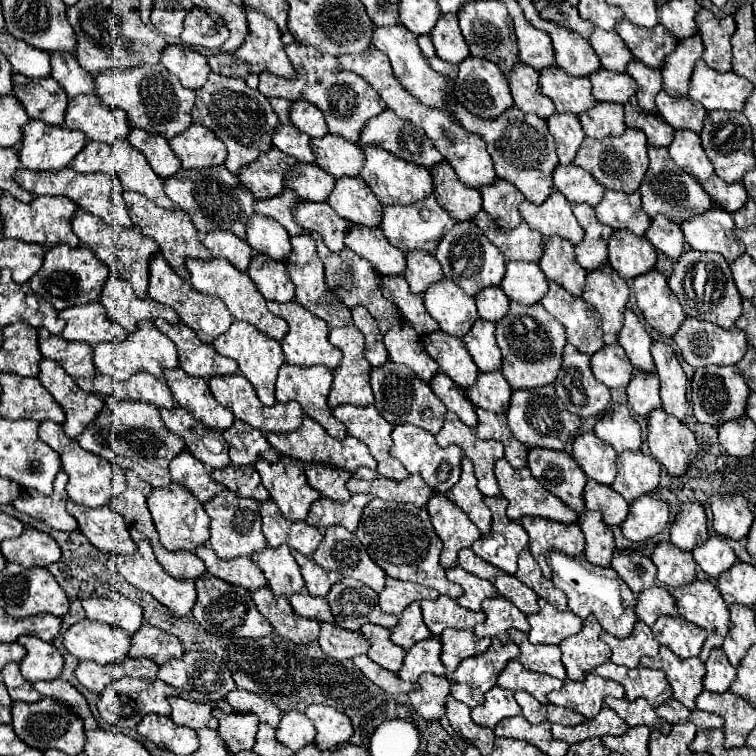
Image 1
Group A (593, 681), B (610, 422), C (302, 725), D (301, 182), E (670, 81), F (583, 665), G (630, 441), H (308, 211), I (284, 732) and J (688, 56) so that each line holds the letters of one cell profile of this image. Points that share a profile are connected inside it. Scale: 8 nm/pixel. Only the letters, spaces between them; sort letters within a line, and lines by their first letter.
A
B G
C I
D
E J
F
H

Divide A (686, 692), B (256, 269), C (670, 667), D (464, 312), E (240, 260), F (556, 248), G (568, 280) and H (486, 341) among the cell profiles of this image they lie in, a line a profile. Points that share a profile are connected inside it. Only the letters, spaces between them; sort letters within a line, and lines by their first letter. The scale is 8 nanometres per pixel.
A C
B
D
E
F G
H

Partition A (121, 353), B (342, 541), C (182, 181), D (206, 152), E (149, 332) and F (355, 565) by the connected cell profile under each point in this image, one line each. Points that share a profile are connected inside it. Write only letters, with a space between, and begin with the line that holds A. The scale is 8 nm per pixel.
A E
B F
C
D

